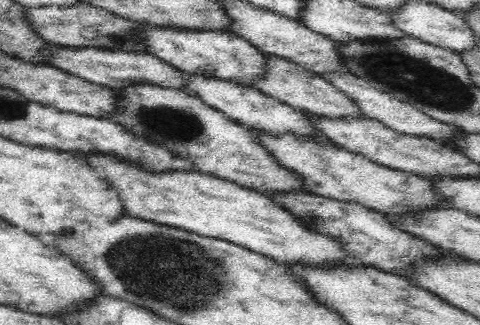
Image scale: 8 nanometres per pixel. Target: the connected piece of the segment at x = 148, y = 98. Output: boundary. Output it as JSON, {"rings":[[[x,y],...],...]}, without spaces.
{"rings":[[[130,84],[124,88],[110,88],[116,93],[114,110],[106,112],[104,119],[122,125],[128,133],[134,133],[136,137],[144,139],[152,144],[170,151],[170,155],[184,159],[190,163],[192,170],[202,174],[217,176],[244,188],[249,188],[259,193],[266,192],[290,192],[290,190],[303,190],[302,179],[294,175],[292,171],[280,167],[280,163],[266,151],[256,139],[254,131],[248,131],[243,125],[239,125],[223,112],[203,103],[195,95],[190,95],[182,88],[166,88],[160,84]]]}

